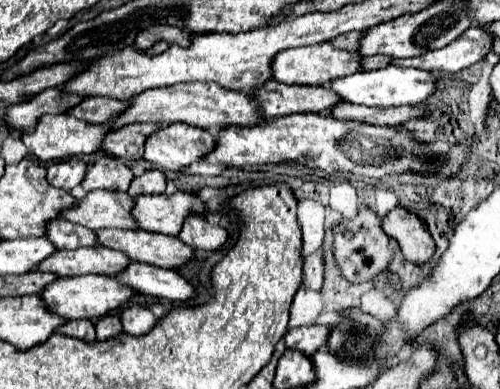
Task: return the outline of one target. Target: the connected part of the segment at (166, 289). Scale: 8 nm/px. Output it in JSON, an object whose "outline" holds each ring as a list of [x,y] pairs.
{"outline":[[[129,262],[125,274],[117,274],[115,280],[121,280],[121,284],[133,288],[139,294],[167,298],[173,302],[185,302],[195,294],[193,286],[175,270],[165,270],[141,262]]]}

